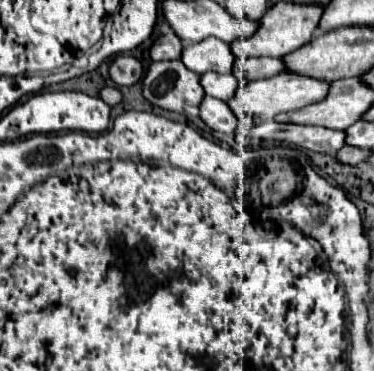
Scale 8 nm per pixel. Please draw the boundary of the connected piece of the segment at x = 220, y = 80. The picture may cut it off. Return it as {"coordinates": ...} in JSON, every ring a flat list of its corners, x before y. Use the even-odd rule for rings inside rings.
{"coordinates":[[206,72,200,76,202,88,208,96,214,96,218,100,228,102,236,90,238,90,238,78,234,74,214,74,214,72]]}

